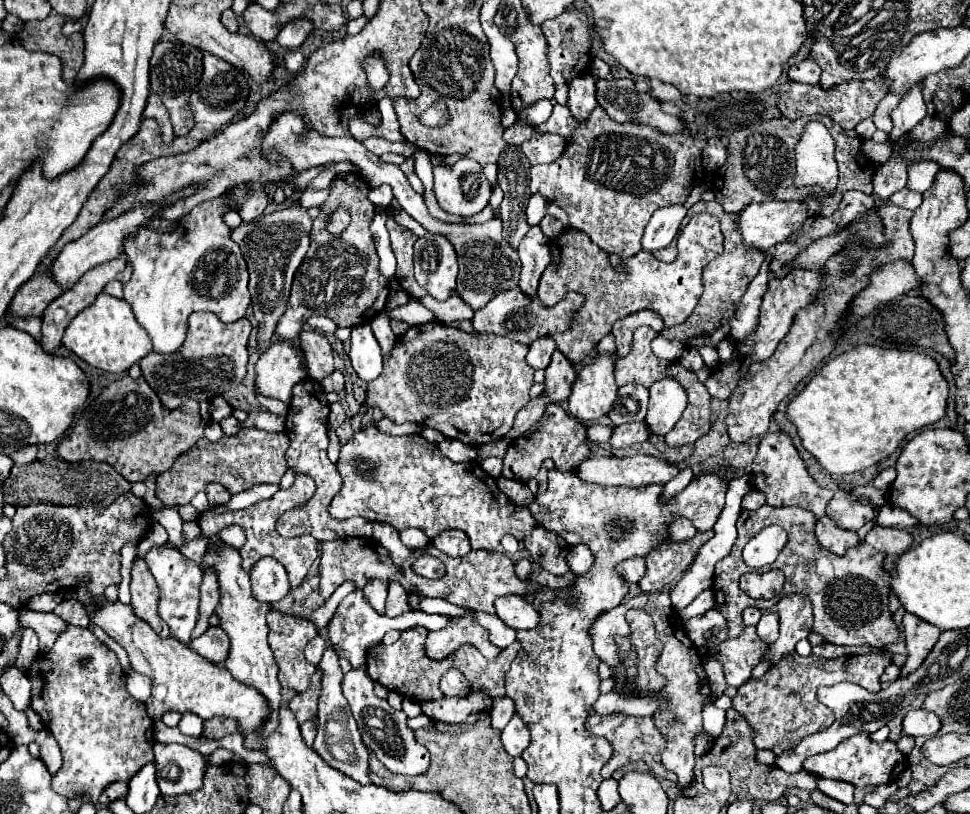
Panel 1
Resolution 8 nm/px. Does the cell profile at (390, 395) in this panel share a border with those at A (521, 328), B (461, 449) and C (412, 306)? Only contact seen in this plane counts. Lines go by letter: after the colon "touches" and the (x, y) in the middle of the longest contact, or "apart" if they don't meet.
A: touches (504, 336)
B: touches (461, 442)
C: touches (422, 323)

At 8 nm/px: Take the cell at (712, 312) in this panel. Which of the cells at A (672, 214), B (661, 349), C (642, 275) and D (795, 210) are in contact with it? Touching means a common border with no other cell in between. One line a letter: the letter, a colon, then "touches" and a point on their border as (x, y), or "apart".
A: touches (683, 218)
B: touches (673, 339)
C: touches (708, 261)
D: touches (744, 241)

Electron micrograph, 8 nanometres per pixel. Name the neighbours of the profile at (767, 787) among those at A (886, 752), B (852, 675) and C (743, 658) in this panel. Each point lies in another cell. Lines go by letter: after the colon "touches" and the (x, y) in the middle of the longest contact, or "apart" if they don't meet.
A: touches (810, 773)
B: touches (748, 726)
C: apart

